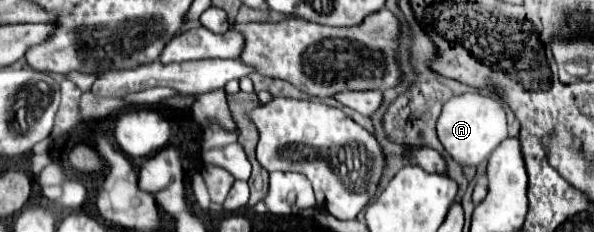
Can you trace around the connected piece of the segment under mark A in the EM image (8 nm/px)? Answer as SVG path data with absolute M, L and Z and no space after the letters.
M467 92L461 96L453 96L445 106L437 120L437 136L449 156L461 166L479 166L485 162L491 152L509 138L505 112L497 100L497 96L483 96L479 92Z

